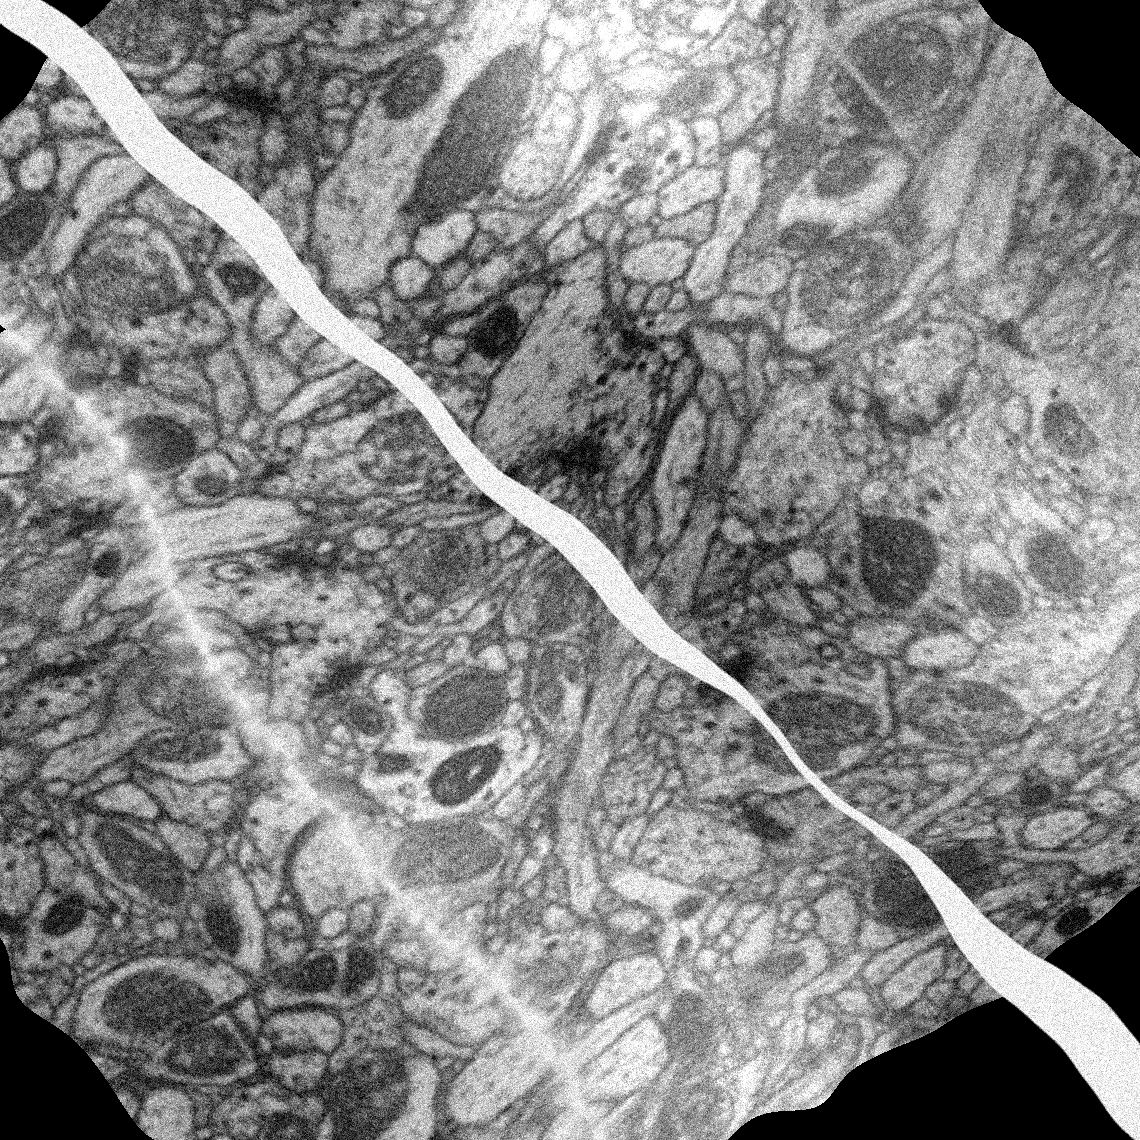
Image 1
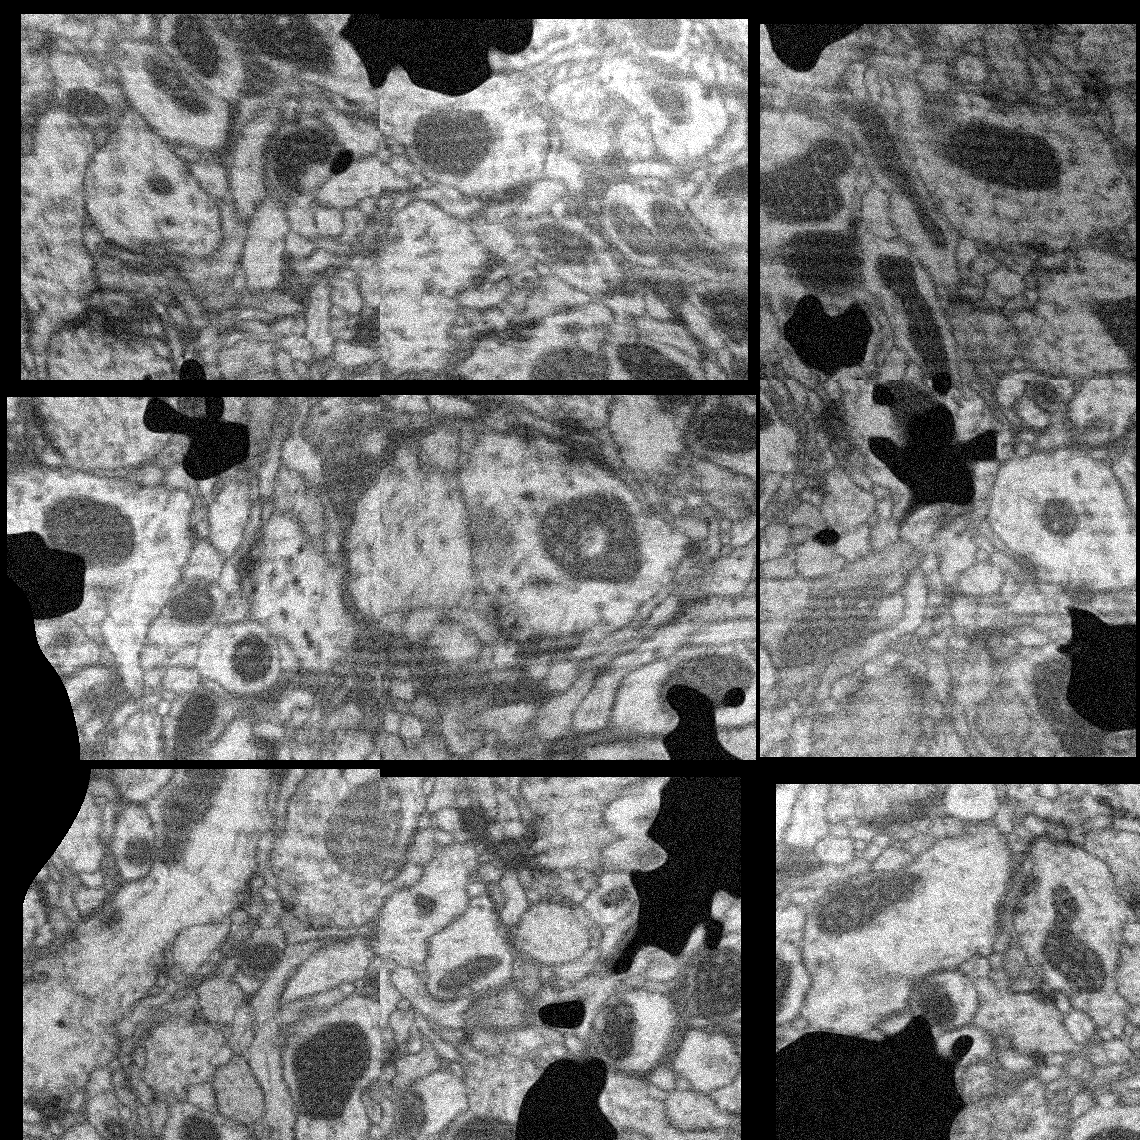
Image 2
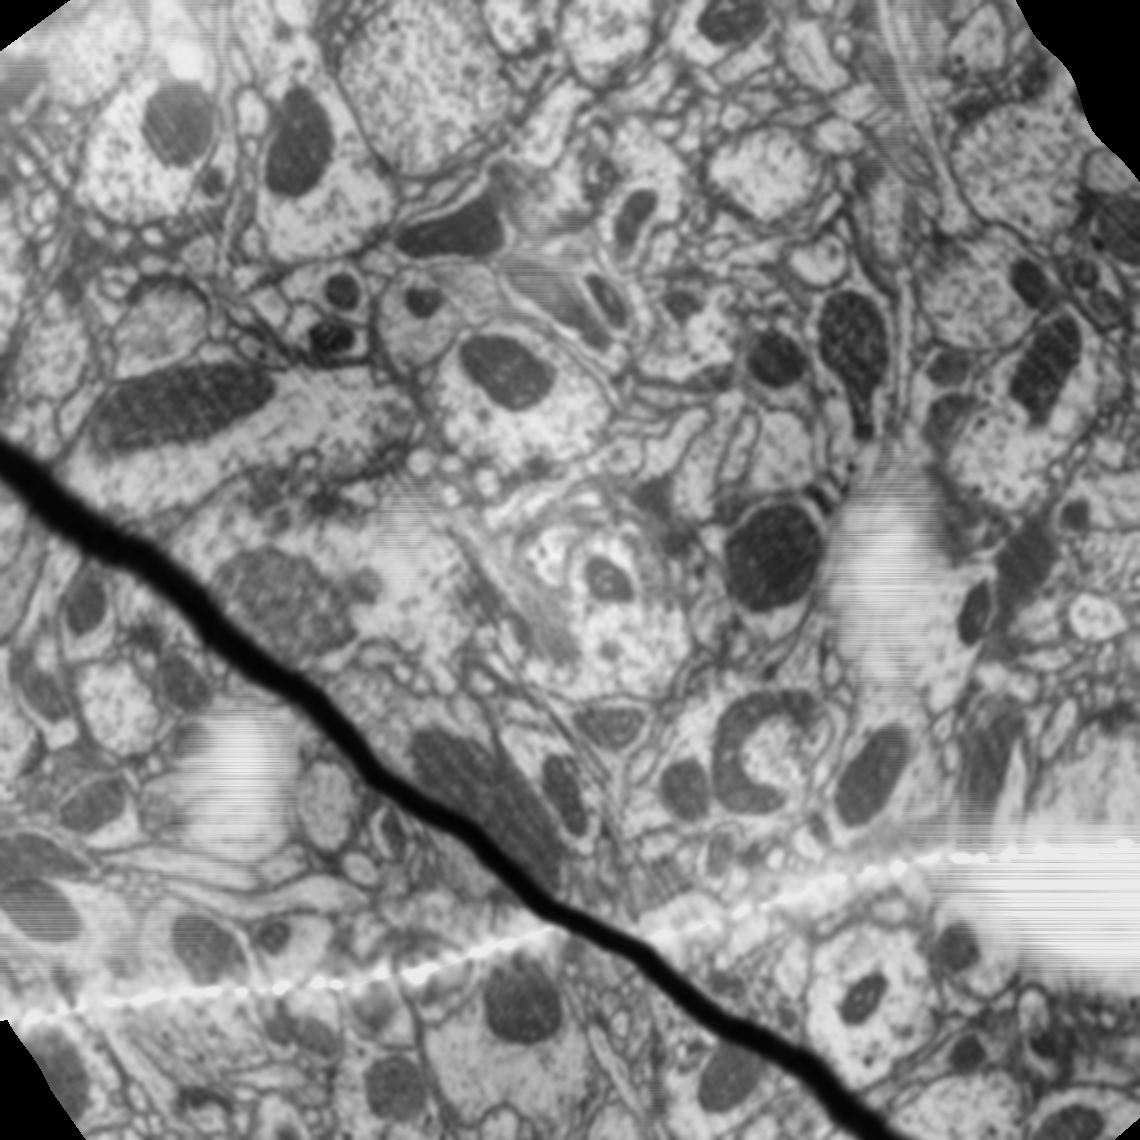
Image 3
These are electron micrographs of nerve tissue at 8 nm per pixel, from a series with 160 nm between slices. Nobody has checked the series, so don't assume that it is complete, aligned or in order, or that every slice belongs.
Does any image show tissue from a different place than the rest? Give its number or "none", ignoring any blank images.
1

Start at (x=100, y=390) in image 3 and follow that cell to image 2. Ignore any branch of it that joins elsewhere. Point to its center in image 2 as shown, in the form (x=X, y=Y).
(x=135, y=849)

